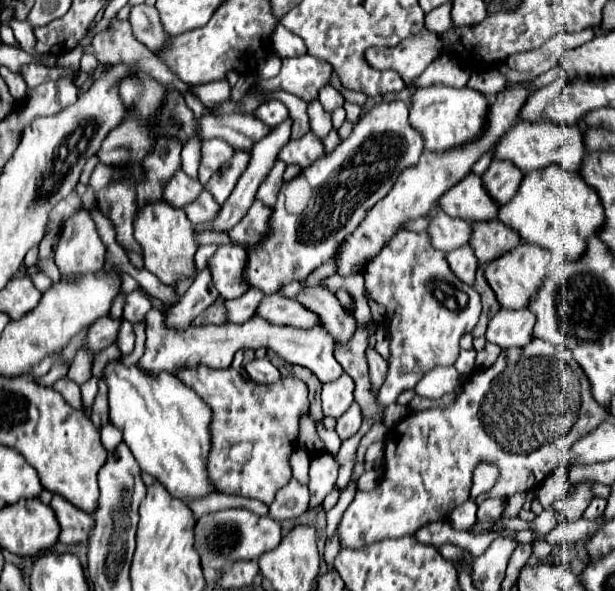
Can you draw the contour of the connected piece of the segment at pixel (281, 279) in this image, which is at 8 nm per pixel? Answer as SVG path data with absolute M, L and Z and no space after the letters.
M390 101L376 105L372 111L362 115L362 119L354 125L348 139L344 139L332 153L318 159L318 163L312 163L308 169L302 171L302 177L308 181L310 187L310 197L306 201L306 207L300 213L284 209L284 205L280 203L272 207L270 233L260 243L254 243L246 249L248 259L246 259L246 269L242 271L244 283L260 289L266 295L272 295L278 293L288 283L304 281L316 267L320 267L322 263L326 263L336 255L340 243L358 227L366 211L374 207L374 203L378 203L378 199L382 199L390 191L396 177L406 167L418 163L424 151L424 139L422 133L410 125L408 111L410 105L404 101Z

